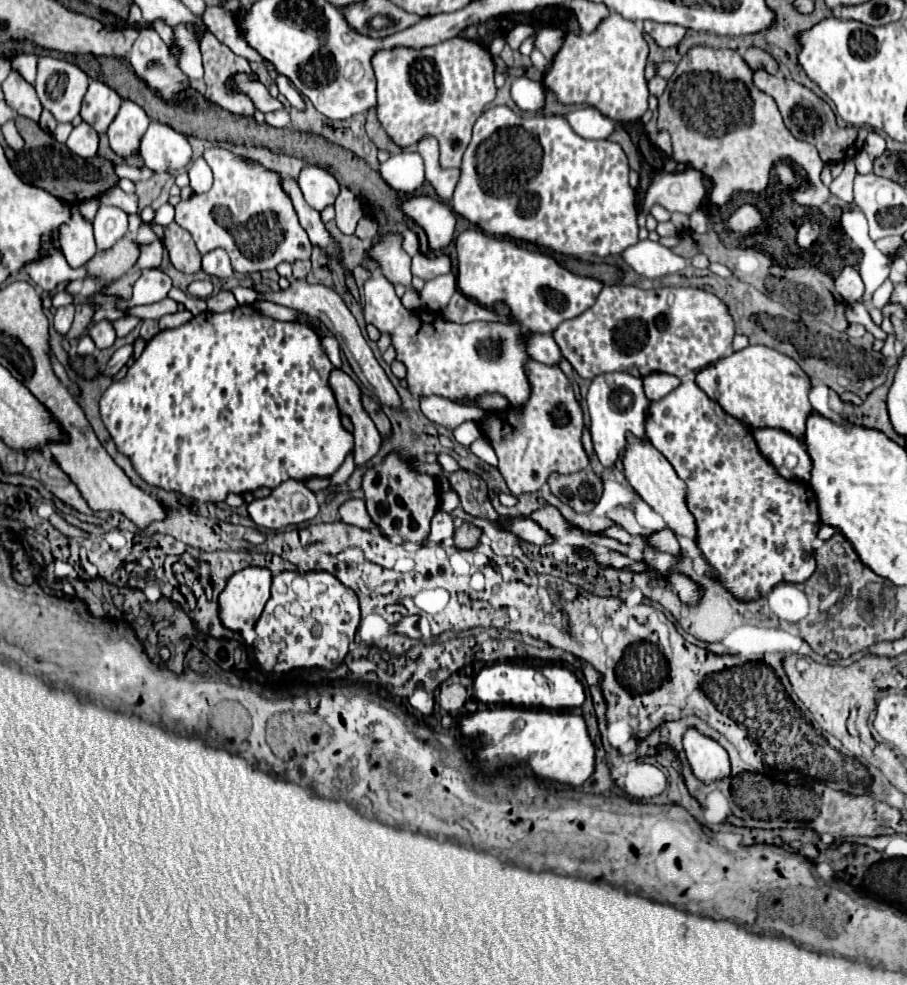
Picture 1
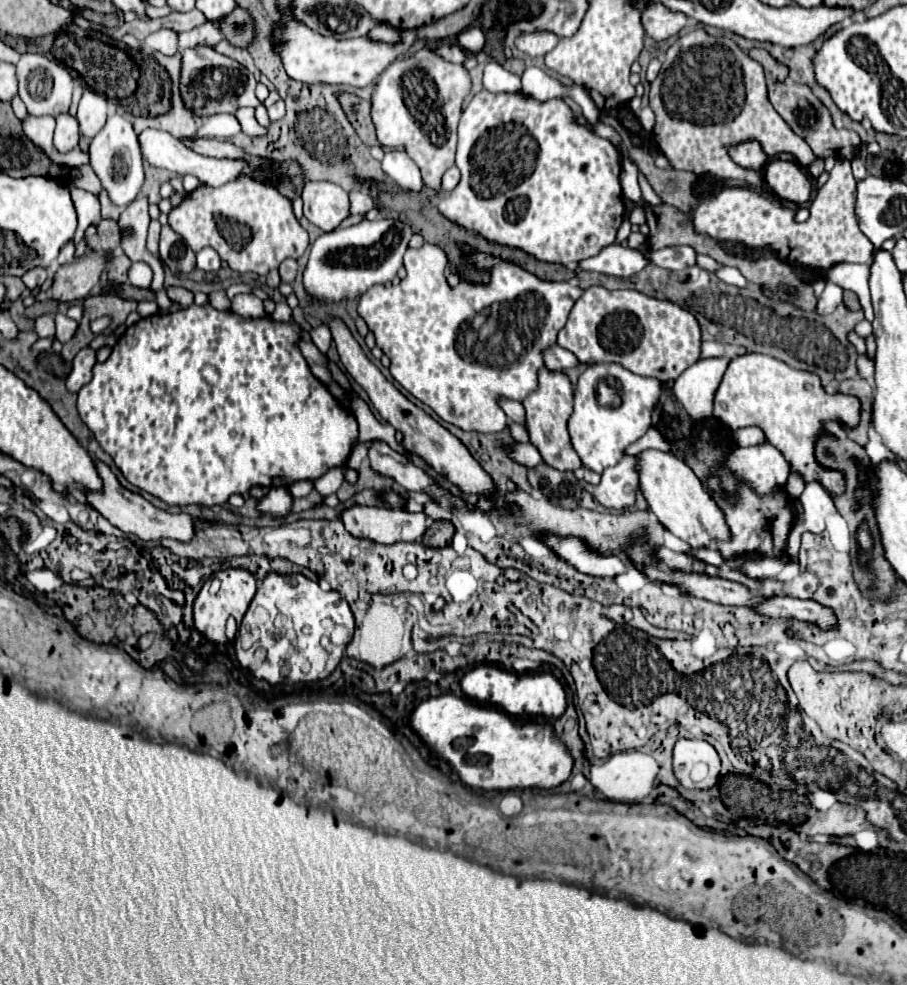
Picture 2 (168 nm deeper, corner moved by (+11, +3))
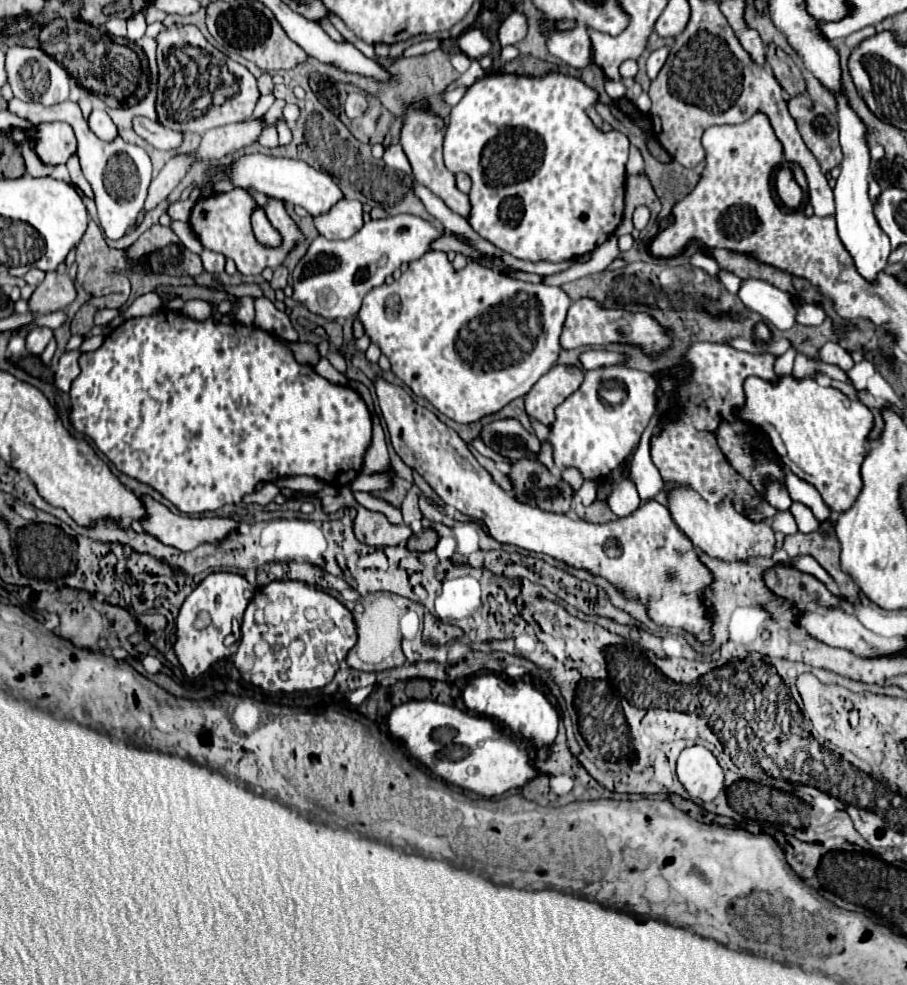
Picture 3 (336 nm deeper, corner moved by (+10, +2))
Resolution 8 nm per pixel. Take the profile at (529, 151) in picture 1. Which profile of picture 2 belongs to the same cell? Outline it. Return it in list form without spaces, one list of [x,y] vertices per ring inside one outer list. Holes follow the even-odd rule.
[[[481,91],[477,93],[471,103],[465,107],[461,121],[459,121],[459,143],[457,143],[457,159],[455,165],[461,171],[461,181],[457,183],[457,187],[451,193],[445,193],[443,199],[439,201],[439,211],[451,219],[453,223],[471,229],[475,233],[479,233],[481,237],[485,237],[487,241],[499,243],[499,245],[507,245],[507,247],[517,247],[523,249],[525,253],[547,261],[547,263],[561,263],[565,267],[573,267],[575,263],[589,259],[593,255],[597,255],[605,245],[615,243],[617,237],[617,229],[623,221],[623,193],[621,193],[621,185],[619,185],[619,161],[617,161],[617,149],[613,147],[613,143],[609,139],[603,139],[599,135],[595,135],[593,131],[573,123],[573,111],[561,101],[561,99],[551,99],[551,101],[537,101],[529,95],[509,95],[509,93],[489,93],[489,91]]]

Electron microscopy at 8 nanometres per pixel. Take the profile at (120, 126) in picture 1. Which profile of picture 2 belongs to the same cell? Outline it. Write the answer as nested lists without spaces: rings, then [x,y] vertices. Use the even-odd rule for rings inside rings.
[[[113,113],[107,119],[101,133],[97,133],[97,137],[91,141],[89,155],[91,155],[89,165],[97,173],[101,185],[109,193],[111,201],[115,205],[129,205],[139,195],[143,179],[145,179],[143,177],[143,159],[139,153],[139,143],[137,143],[137,135],[133,131],[131,119],[125,113]]]

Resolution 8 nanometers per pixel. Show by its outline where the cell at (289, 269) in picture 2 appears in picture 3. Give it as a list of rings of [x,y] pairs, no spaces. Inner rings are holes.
[[[286,266],[274,268],[274,276],[270,280],[270,286],[274,290],[278,290],[278,288],[286,288],[286,284],[288,284],[288,270],[286,270]]]

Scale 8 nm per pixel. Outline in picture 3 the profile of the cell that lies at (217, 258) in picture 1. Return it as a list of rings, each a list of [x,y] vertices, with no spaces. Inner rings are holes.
[[[204,250],[200,254],[202,262],[204,262],[204,270],[210,272],[210,274],[222,274],[224,272],[224,264],[226,264],[226,258],[218,252],[212,252],[212,250]]]

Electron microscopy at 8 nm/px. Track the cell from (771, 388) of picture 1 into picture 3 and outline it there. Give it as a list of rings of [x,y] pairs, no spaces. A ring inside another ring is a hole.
[[[750,376],[744,382],[744,392],[746,404],[738,416],[758,428],[770,424],[786,448],[786,456],[780,456],[782,462],[798,478],[816,486],[828,508],[834,512],[846,512],[862,490],[860,464],[868,454],[866,442],[874,428],[874,416],[870,410],[836,388],[820,386],[814,378],[794,380],[792,376],[782,376],[778,384],[770,384]]]

